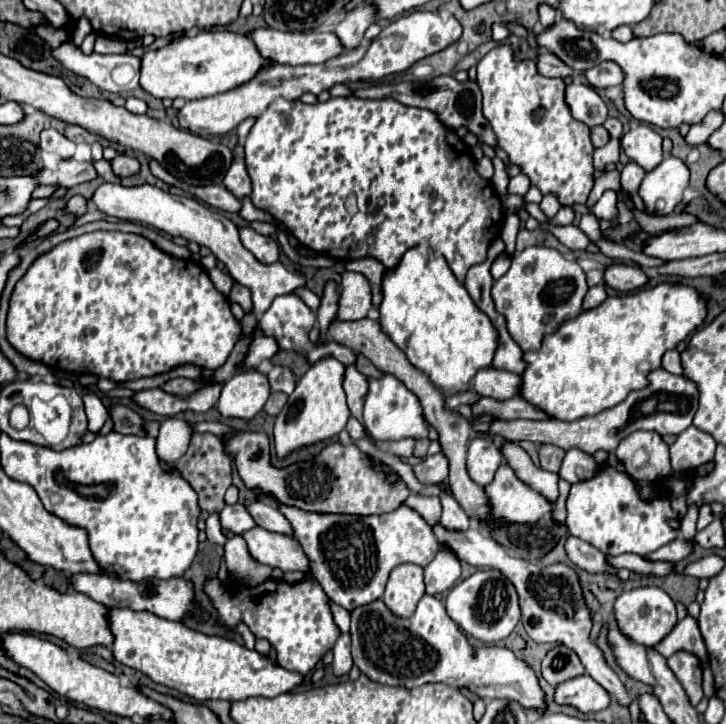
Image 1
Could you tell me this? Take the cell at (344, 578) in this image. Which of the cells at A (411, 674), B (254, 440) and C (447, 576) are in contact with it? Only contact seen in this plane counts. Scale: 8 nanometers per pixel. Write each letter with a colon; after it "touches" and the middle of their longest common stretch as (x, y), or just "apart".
A: touches (365, 604)
B: touches (335, 513)
C: touches (433, 558)

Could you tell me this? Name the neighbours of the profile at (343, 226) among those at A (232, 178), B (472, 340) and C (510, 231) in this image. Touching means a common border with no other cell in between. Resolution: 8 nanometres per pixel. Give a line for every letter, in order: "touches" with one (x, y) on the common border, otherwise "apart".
A: touches (246, 170)
B: touches (436, 253)
C: touches (501, 225)

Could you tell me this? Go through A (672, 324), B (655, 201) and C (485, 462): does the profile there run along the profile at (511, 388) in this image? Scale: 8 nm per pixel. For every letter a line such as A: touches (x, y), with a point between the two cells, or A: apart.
A: touches (519, 385)
B: apart
C: apart

